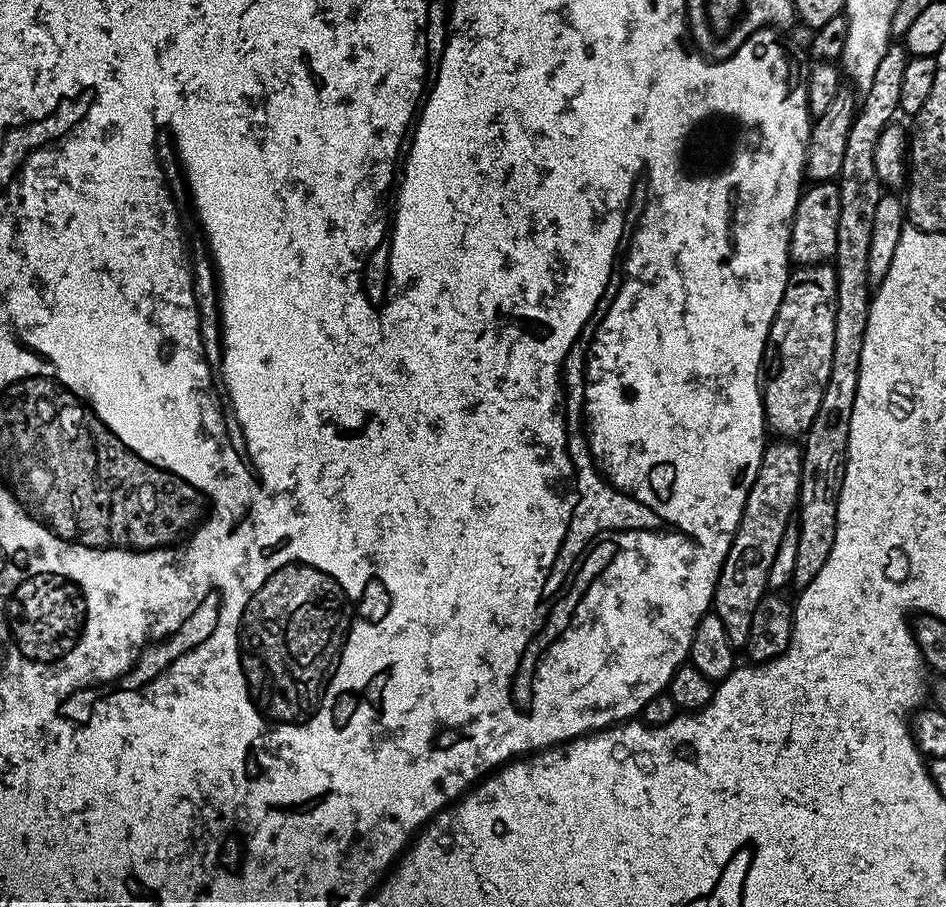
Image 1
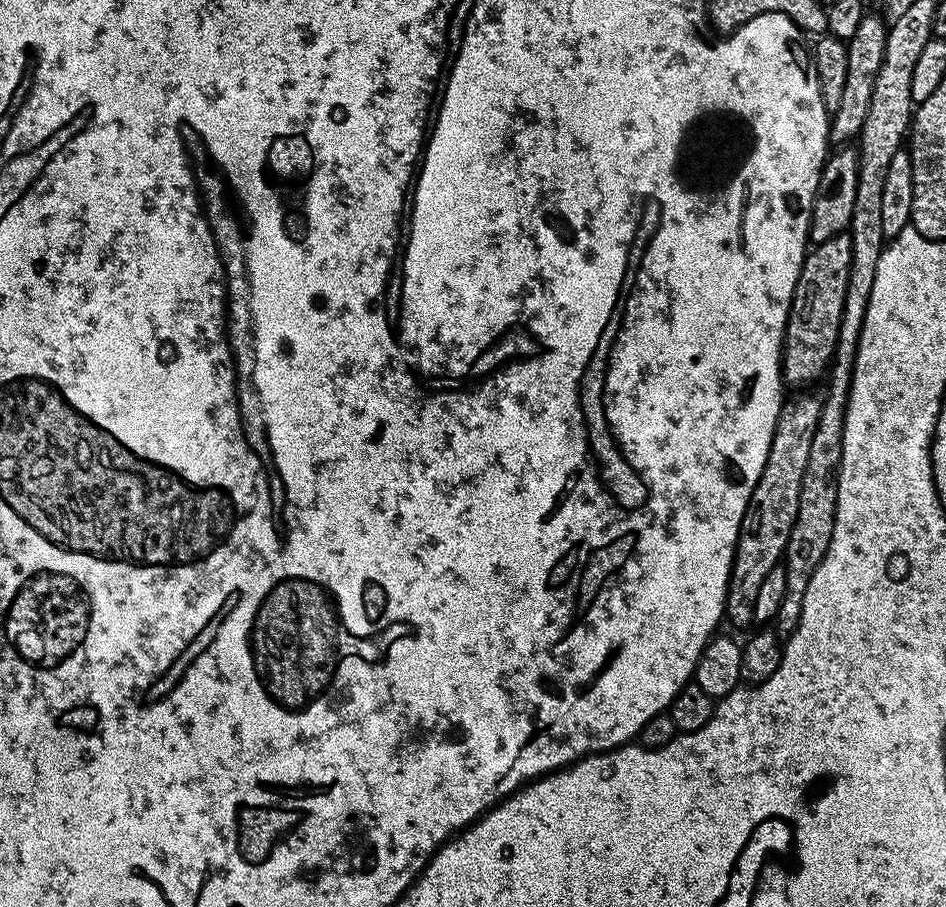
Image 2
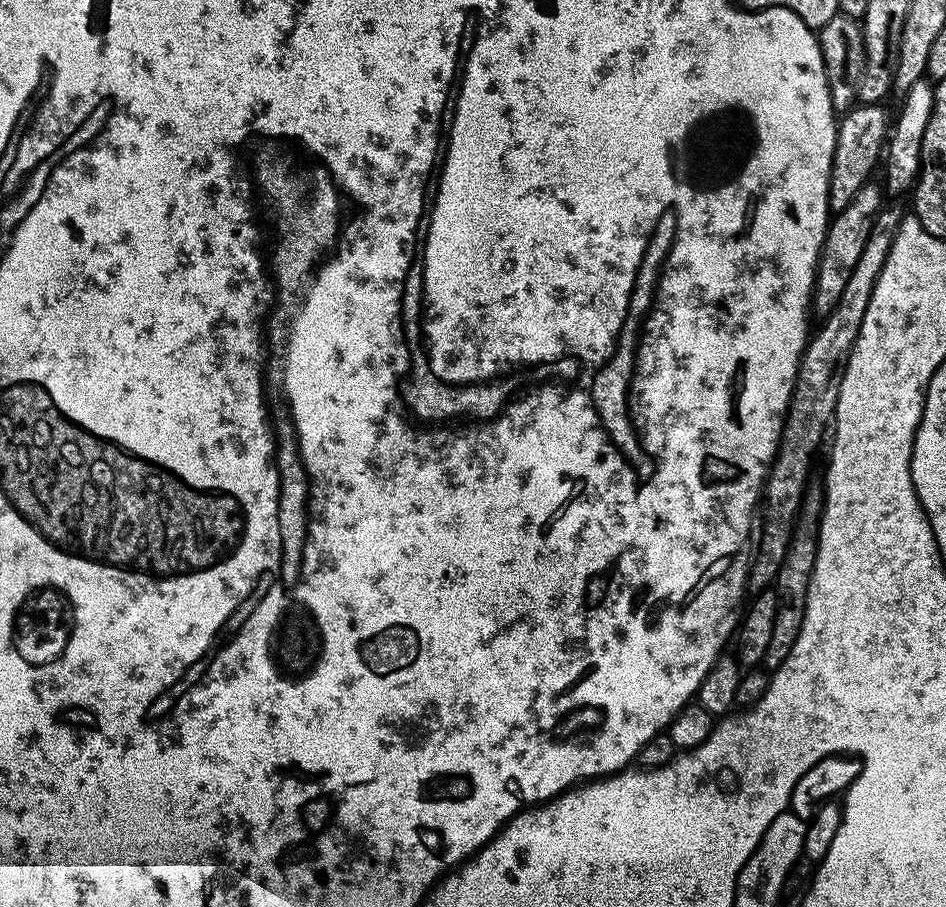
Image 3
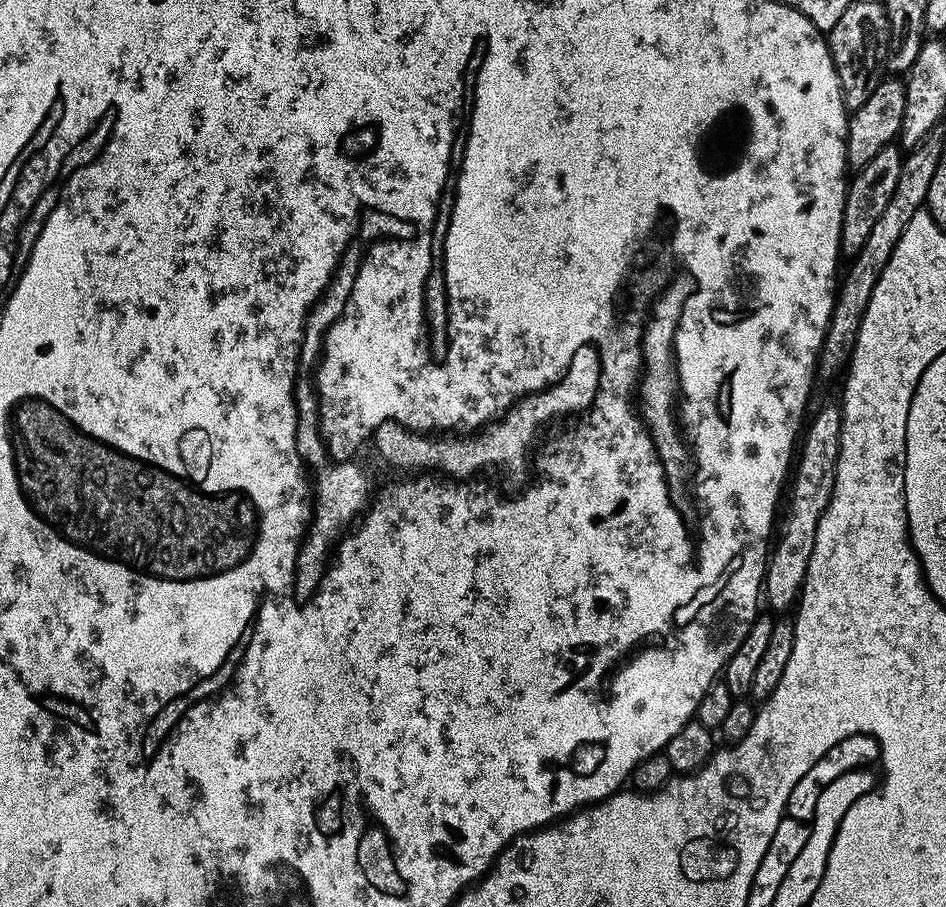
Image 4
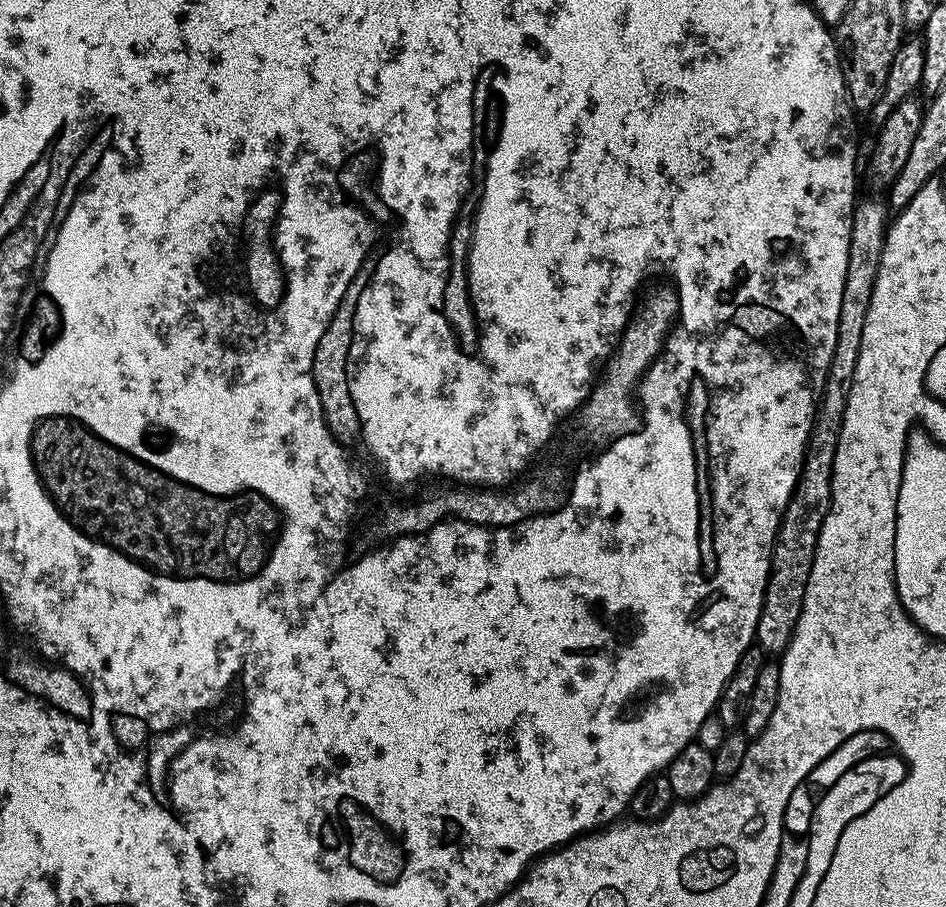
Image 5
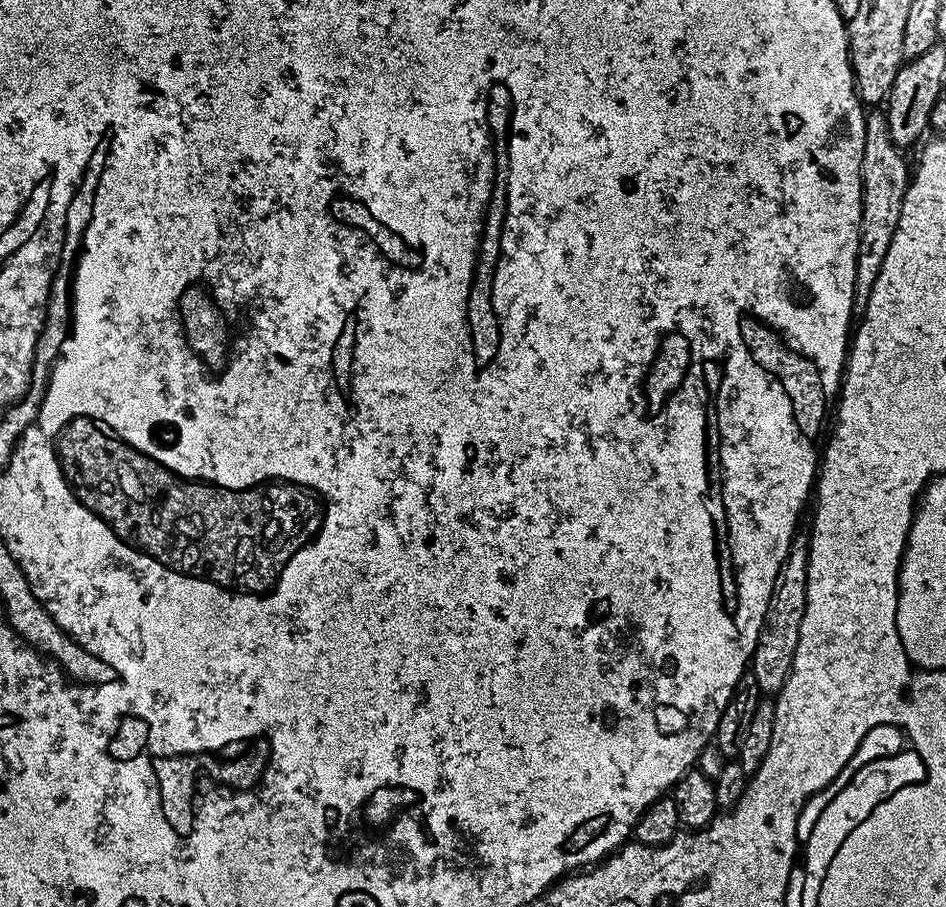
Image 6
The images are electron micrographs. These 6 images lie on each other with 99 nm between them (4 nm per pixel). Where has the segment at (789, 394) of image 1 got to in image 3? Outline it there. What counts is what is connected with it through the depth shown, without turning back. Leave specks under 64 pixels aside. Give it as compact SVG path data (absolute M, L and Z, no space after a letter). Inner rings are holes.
M869 182L854 194L854 199L846 210L835 213L831 217L828 233L820 247L820 257L816 263L816 286L812 289L812 308L826 314L842 298L842 289L846 286L846 278L854 271L862 249L866 247L866 238L870 238L870 230L874 226L874 218L885 207L886 192L879 183Z

